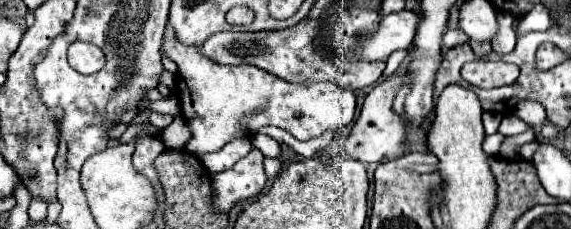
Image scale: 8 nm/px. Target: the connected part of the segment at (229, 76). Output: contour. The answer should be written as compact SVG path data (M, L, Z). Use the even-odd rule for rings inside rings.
M174 35L164 37L164 51L166 57L178 65L176 87L180 91L182 117L192 131L186 149L198 157L210 151L218 151L236 137L252 137L264 125L286 129L298 141L308 141L322 135L326 129L346 127L354 119L354 93L330 81L298 85L252 65L218 65L198 55L196 47L178 43ZM254 109L262 111L252 115ZM302 115L304 119L300 119Z

